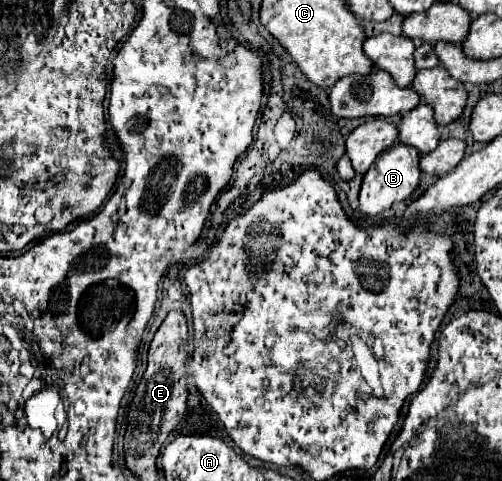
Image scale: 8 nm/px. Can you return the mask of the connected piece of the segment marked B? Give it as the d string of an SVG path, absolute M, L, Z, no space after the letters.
M396 142L392 144L380 158L374 162L374 166L364 174L362 188L360 188L360 210L376 216L384 210L388 210L394 202L406 200L420 182L420 152L408 144Z

